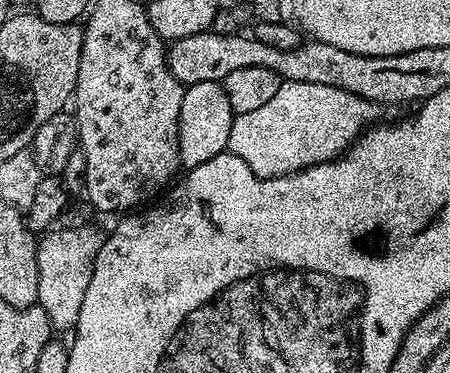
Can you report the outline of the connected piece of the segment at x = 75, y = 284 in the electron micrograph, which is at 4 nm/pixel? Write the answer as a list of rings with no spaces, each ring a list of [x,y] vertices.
[[[89,223],[76,228],[56,227],[39,238],[36,250],[39,289],[37,304],[46,310],[55,332],[66,330],[69,332],[75,328],[78,312],[82,309],[94,263],[105,236],[104,231],[101,232],[95,225]]]

